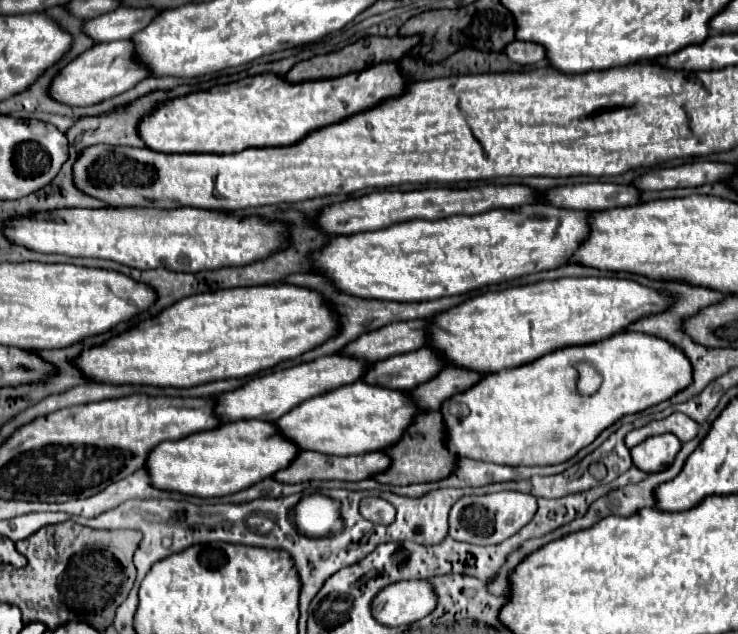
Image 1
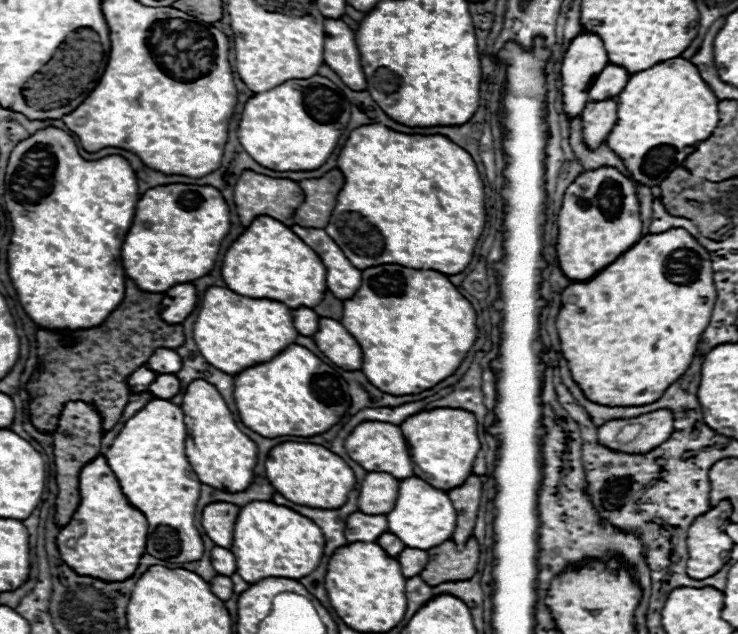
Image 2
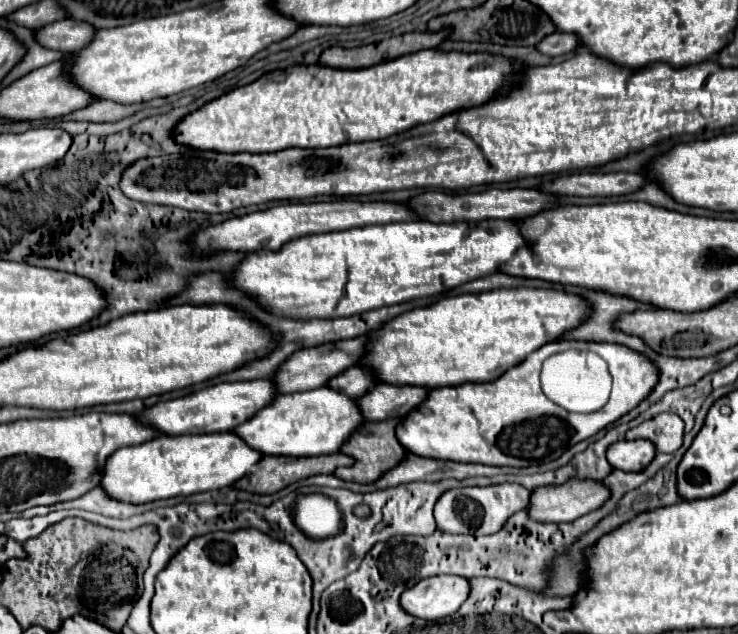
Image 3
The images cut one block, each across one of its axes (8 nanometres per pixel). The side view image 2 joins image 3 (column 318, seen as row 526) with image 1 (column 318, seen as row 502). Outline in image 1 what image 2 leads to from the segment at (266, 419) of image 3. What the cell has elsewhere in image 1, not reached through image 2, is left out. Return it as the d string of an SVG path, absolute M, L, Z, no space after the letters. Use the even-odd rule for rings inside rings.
M358 380L298 404L278 418L278 432L282 432L286 440L294 440L300 450L314 450L330 456L352 456L384 450L396 444L418 412L420 410L410 400L408 392L368 386Z

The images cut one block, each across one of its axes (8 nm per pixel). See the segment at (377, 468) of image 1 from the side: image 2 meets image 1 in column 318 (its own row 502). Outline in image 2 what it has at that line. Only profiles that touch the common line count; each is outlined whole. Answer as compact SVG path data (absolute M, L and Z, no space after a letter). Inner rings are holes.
M472 474L460 488L450 488L448 496L452 496L452 504L456 504L456 532L452 534L452 540L456 544L466 544L468 536L474 532L476 524L476 514L480 506L480 496L482 496L482 480L480 476Z

